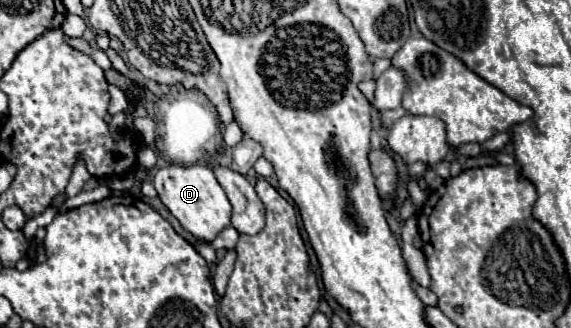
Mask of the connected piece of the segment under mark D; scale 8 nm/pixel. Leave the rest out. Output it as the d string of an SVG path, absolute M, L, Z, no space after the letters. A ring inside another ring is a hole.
M168 165L156 171L154 175L154 189L158 191L160 201L170 209L170 213L180 221L180 225L190 231L194 237L200 239L214 239L224 227L230 225L230 203L222 189L222 185L216 181L210 167L204 165Z

